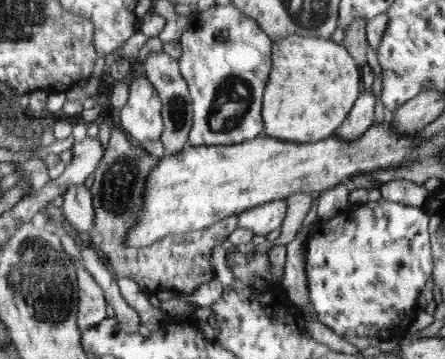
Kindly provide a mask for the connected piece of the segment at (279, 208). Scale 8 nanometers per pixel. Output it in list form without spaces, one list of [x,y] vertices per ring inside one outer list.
[[[276,200],[246,210],[239,216],[239,228],[250,230],[256,236],[266,237],[284,225],[288,213],[287,201]]]

